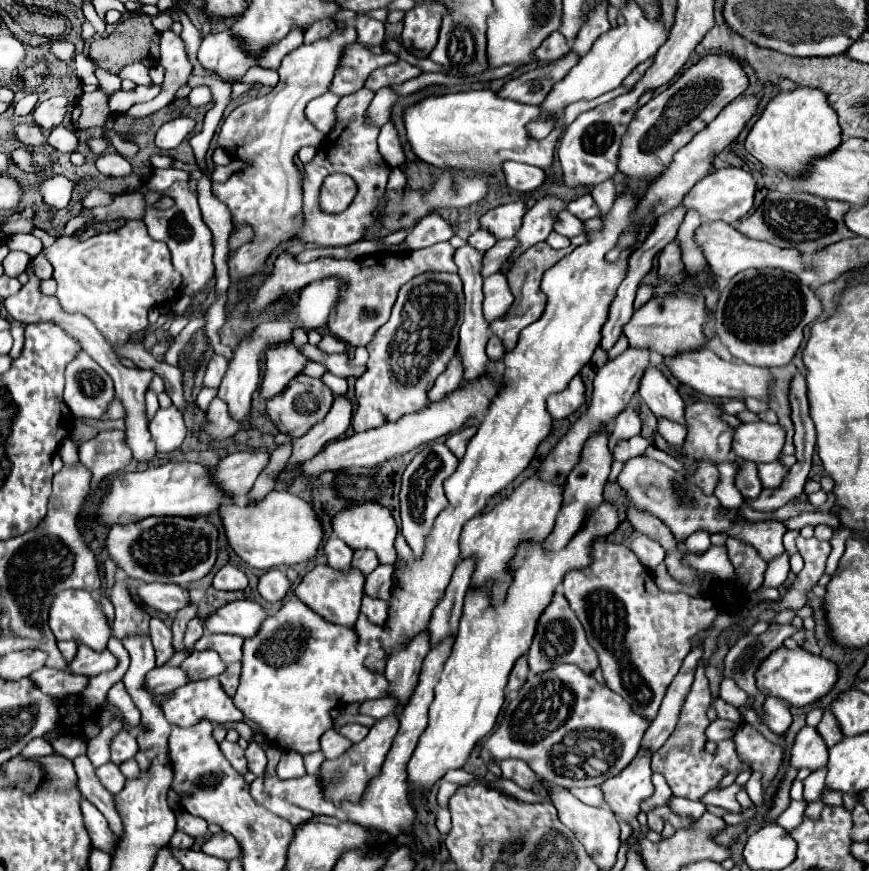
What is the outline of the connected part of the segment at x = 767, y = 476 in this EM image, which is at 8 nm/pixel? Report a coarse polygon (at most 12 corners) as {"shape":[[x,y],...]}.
{"shape":[[780,460],[758,464],[758,476],[766,488],[778,488],[788,474]]}

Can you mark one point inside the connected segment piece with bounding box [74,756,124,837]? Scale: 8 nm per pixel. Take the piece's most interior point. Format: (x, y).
(90, 788)

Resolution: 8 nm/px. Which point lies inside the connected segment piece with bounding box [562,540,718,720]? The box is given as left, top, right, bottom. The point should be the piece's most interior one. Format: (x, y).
(641, 634)

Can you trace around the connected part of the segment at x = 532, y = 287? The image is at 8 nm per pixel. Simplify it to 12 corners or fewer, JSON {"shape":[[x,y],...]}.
{"shape":[[534,244],[506,278],[514,304],[492,322],[512,350],[546,306],[542,274],[574,250]]}

